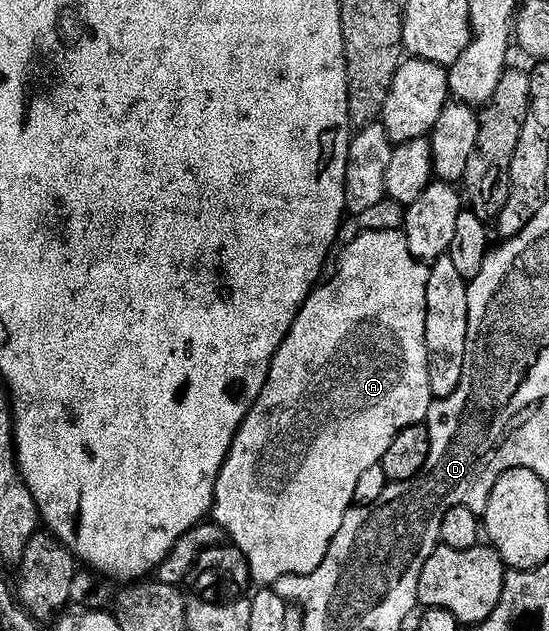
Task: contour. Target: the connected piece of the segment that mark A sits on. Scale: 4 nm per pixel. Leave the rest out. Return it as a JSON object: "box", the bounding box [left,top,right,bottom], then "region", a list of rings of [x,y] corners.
{"box":[212,231,434,586],"region":[[[404,231],[359,232],[348,243],[345,253],[341,256],[341,265],[338,266],[337,273],[329,281],[326,279],[314,288],[307,302],[299,310],[287,338],[269,363],[263,394],[259,394],[255,406],[239,426],[235,442],[223,462],[215,486],[212,523],[218,524],[231,541],[232,547],[239,549],[247,558],[253,584],[257,586],[271,586],[279,578],[306,576],[319,570],[335,534],[339,534],[339,526],[343,526],[343,518],[349,513],[349,509],[354,507],[355,486],[359,477],[366,470],[371,470],[371,466],[380,464],[383,454],[387,454],[387,446],[391,446],[391,442],[395,442],[395,438],[403,430],[416,424],[425,424],[429,418],[429,407],[434,402],[428,373],[426,341],[427,282],[430,265],[417,260],[415,254],[411,254],[411,246],[407,246]]]}

